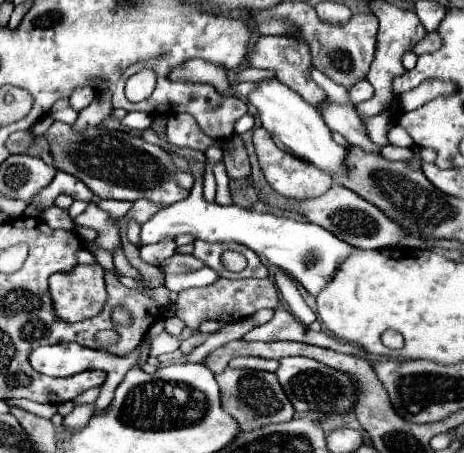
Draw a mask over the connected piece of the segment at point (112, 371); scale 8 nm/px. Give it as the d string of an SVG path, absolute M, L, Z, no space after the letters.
M61 342L61 344L53 344L53 346L41 346L41 348L35 348L31 352L31 366L41 372L41 374L47 374L51 377L69 377L77 373L99 369L103 370L107 374L107 380L103 384L103 390L95 402L95 412L103 410L111 398L113 398L113 392L117 388L117 384L123 380L123 376L133 368L133 366L139 366L141 362L141 346L137 346L133 352L125 354L125 356L115 356L115 354L109 354L105 350L91 350L91 348L85 348L81 344L75 344L75 342Z

